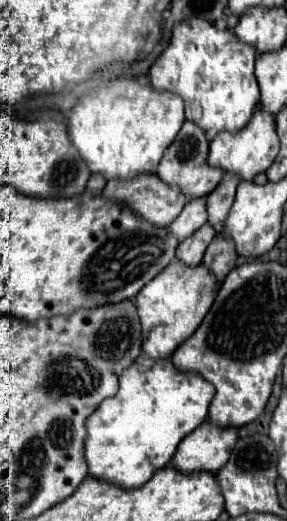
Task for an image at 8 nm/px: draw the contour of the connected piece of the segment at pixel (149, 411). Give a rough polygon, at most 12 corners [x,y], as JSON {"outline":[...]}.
{"outline":[[141,354],[87,420],[89,474],[173,460],[215,386]]}

